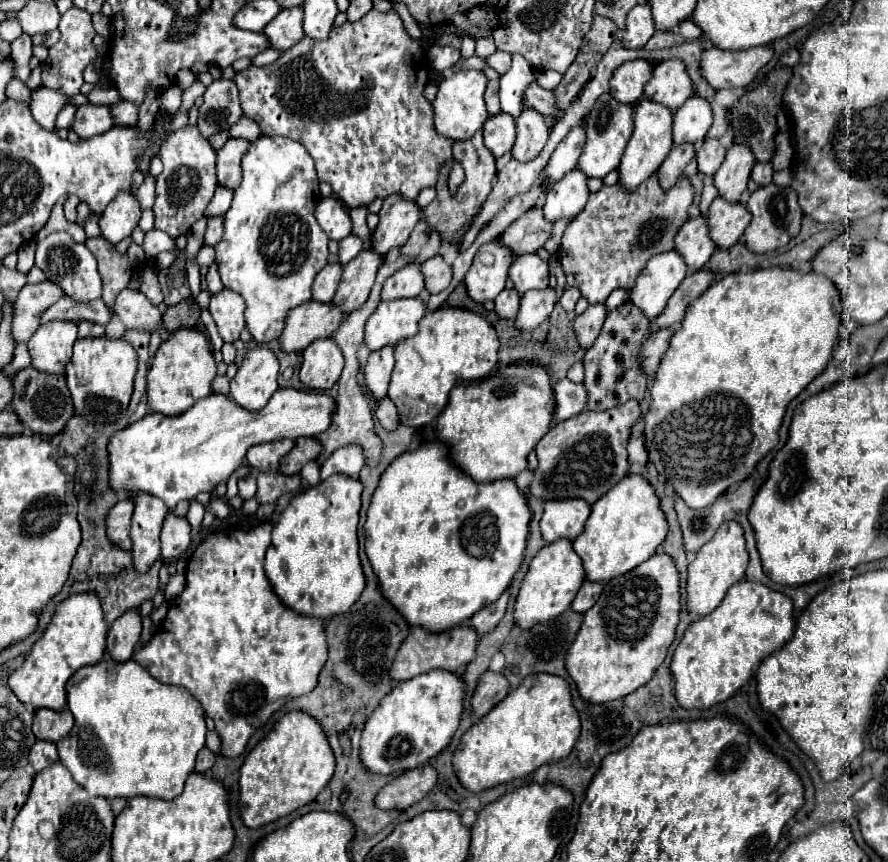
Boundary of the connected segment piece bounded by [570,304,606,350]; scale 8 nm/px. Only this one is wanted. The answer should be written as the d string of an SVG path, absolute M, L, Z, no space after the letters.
M604 304L588 306L588 310L570 324L574 334L576 334L580 348L588 350L594 344L594 340L600 334L600 328L604 324L604 318L606 318L606 306Z

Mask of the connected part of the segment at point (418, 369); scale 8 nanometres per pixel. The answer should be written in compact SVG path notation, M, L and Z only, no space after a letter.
M442 308L438 312L426 312L426 316L420 320L418 334L414 338L408 338L400 342L394 350L396 356L396 366L390 376L390 386L388 386L388 398L398 406L400 418L404 426L420 428L428 422L432 422L446 406L448 394L452 386L458 380L476 380L488 376L488 372L494 368L498 362L498 336L496 330L478 314L462 310L462 308Z

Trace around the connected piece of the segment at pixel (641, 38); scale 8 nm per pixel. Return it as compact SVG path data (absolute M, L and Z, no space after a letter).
M648 4L634 6L626 16L626 30L622 34L624 48L642 48L654 34L652 12Z

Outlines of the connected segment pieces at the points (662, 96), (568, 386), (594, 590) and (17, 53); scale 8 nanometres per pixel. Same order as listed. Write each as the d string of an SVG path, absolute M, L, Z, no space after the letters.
M676 60L660 62L644 88L644 96L676 112L692 96L692 80L684 74L684 66Z
M568 378L558 380L554 386L554 424L572 418L574 414L580 414L584 410L584 402L586 402L586 390L582 384L574 384Z
M584 580L584 584L580 586L580 590L578 590L578 594L576 594L576 598L574 598L570 608L574 612L578 612L578 614L584 614L584 610L588 610L596 602L596 598L600 594L602 594L602 584L600 582L588 582L588 580Z
M23 33L18 40L10 44L10 58L14 66L14 76L22 82L28 80L30 76L30 58L32 58L32 38Z

